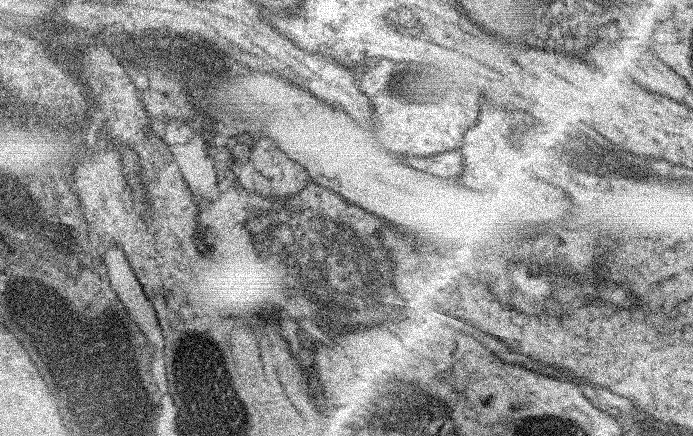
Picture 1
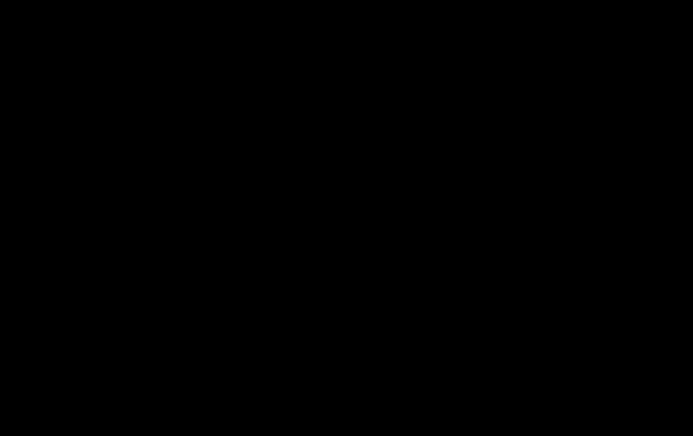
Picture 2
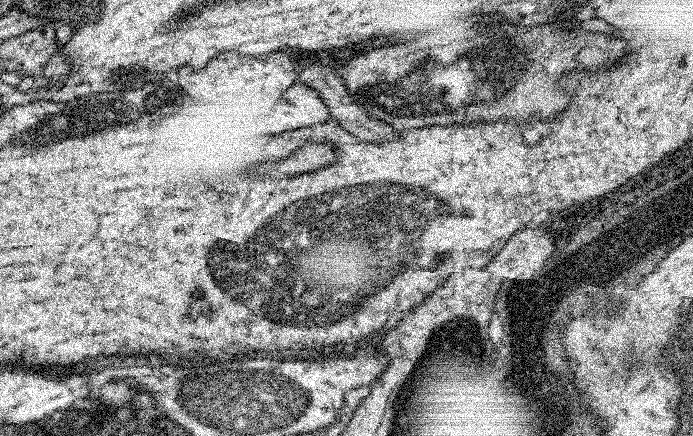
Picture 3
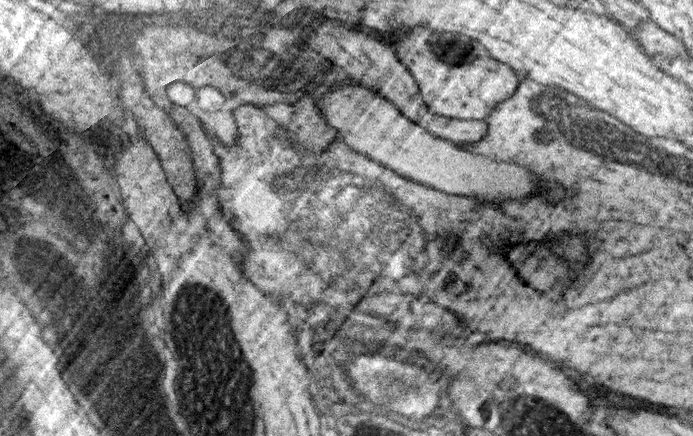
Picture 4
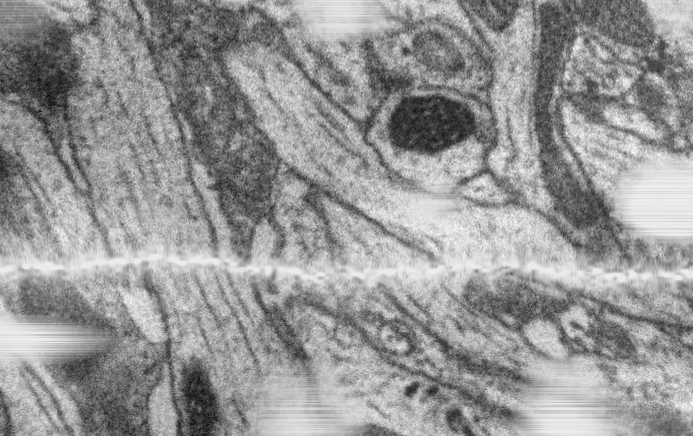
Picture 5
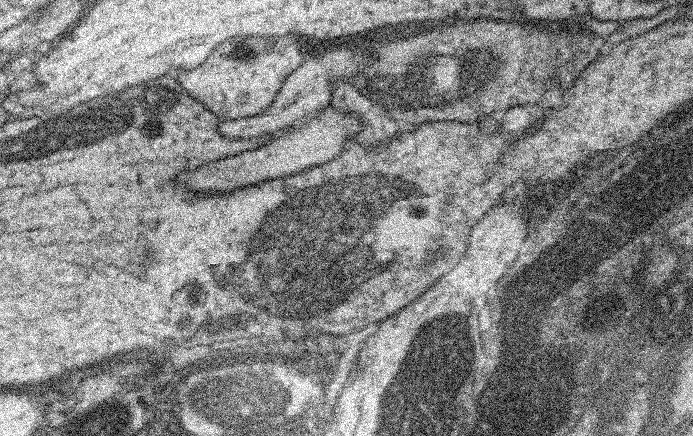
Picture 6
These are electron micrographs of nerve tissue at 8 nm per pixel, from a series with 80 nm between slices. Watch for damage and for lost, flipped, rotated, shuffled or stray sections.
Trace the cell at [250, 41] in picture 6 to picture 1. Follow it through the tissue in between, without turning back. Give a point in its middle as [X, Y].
[419, 111]

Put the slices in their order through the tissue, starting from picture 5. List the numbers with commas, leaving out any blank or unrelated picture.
5, 1, 4, 6, 3

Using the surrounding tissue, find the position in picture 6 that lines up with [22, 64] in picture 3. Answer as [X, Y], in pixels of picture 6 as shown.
[14, 82]

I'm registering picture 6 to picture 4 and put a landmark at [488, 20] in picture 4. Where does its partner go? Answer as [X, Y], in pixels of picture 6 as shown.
[216, 18]

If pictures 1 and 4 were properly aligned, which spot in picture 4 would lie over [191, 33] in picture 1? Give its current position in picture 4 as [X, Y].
[203, 14]

